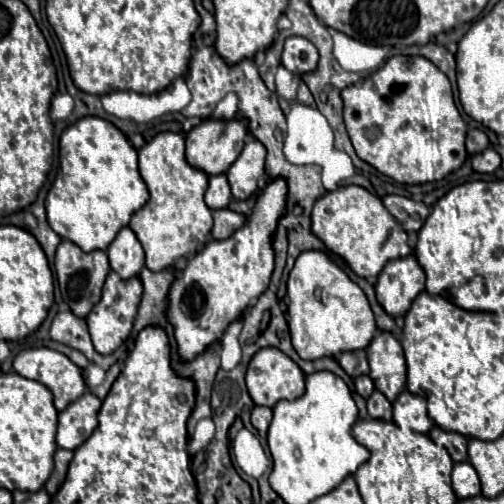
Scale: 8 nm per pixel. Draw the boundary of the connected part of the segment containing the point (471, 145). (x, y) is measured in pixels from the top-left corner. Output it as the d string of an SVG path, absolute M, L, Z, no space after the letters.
M470 129L468 131L468 135L466 135L466 149L468 149L470 155L484 151L488 145L490 143L488 143L488 137L486 137L484 131L480 131L480 129Z

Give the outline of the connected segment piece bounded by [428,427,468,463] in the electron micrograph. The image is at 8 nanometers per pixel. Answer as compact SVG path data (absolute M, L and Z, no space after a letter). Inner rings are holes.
M434 427L430 433L430 439L442 447L448 449L452 461L466 461L468 455L466 455L466 447L468 447L468 439L460 433L454 433L454 431L444 431L444 429L438 429Z

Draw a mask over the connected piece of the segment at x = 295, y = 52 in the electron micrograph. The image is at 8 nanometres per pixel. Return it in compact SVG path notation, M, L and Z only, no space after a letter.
M288 37L282 51L282 65L296 73L304 75L316 69L318 63L318 49L304 37Z

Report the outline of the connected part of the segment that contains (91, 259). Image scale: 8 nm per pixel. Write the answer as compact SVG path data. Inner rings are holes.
M64 239L62 245L58 245L54 267L56 267L56 277L58 277L60 291L62 291L62 299L68 303L72 313L76 313L78 317L86 317L90 313L90 309L94 307L94 303L98 303L104 279L110 271L106 251L98 249L98 251L86 253L78 245L74 245L72 241Z

